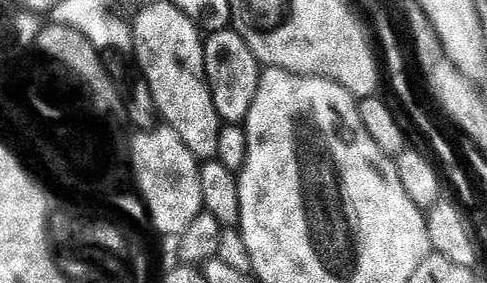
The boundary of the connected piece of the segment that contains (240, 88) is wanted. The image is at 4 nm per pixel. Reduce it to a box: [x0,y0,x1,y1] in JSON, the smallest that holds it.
[204,30,263,124]

